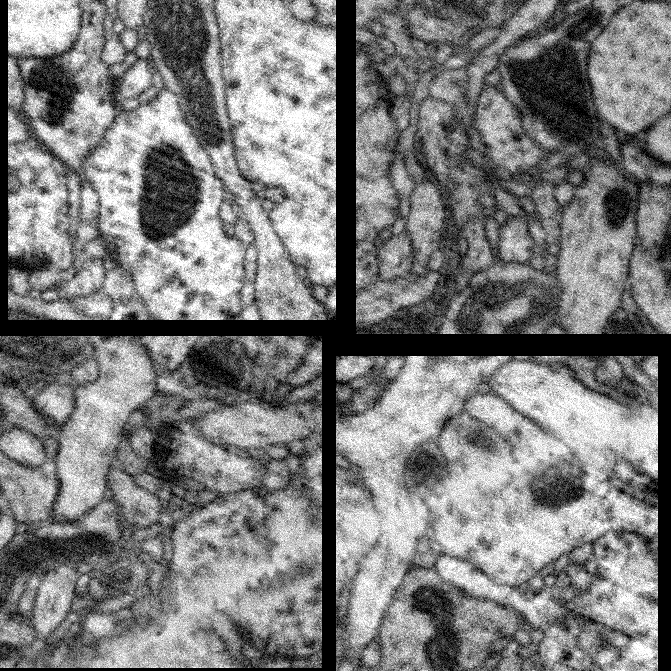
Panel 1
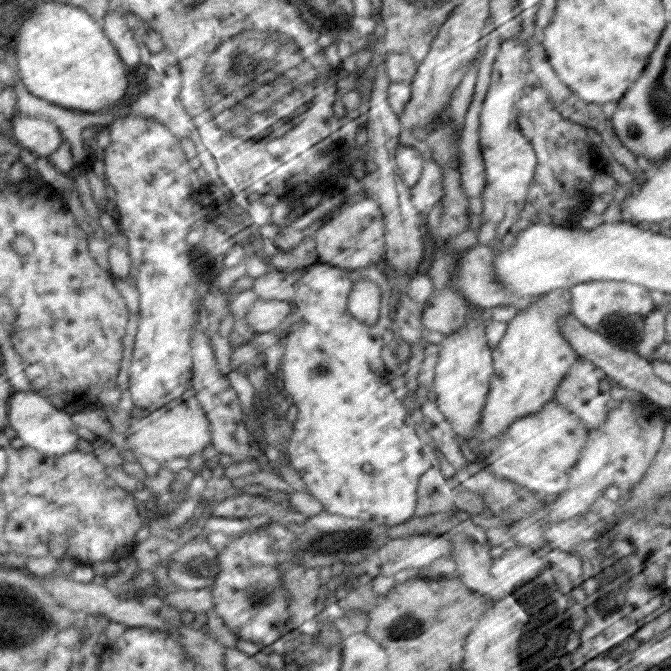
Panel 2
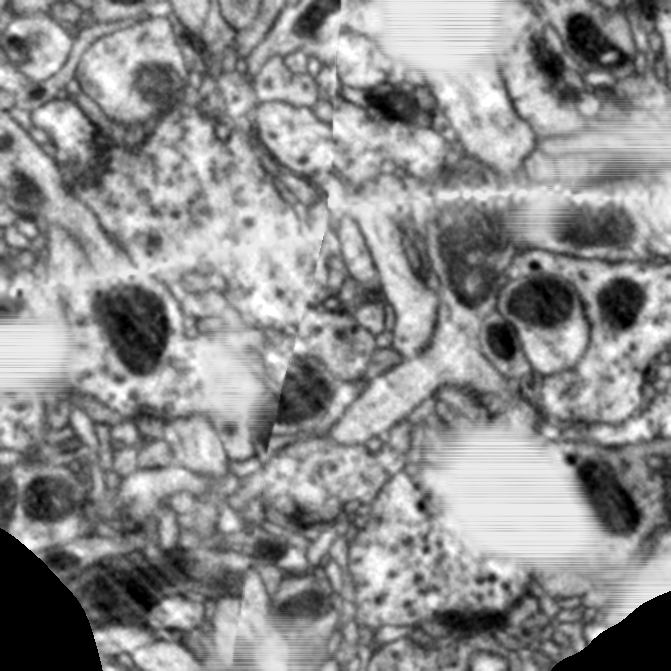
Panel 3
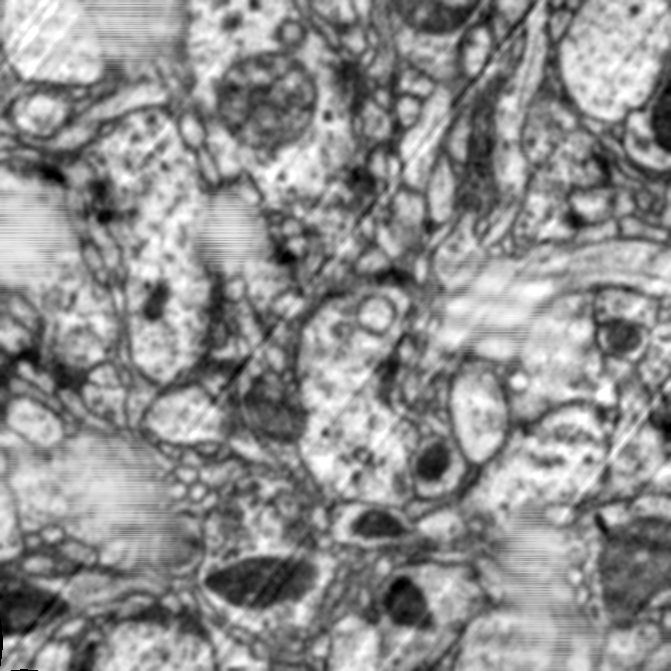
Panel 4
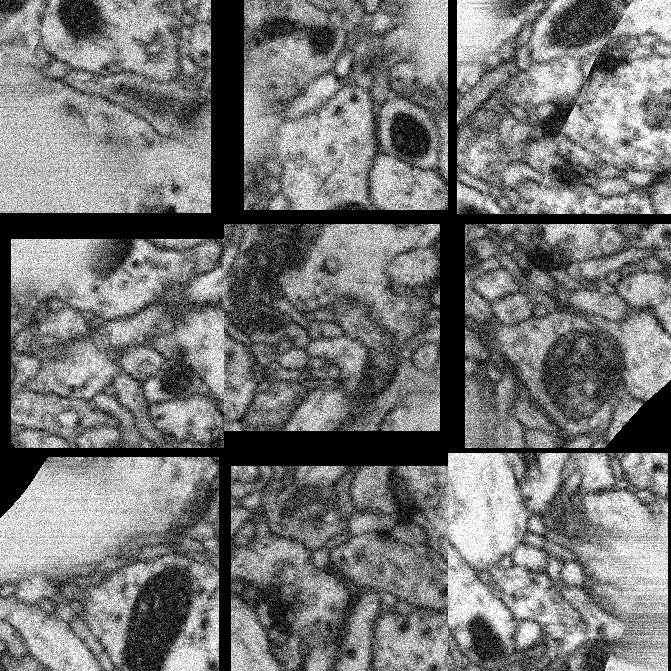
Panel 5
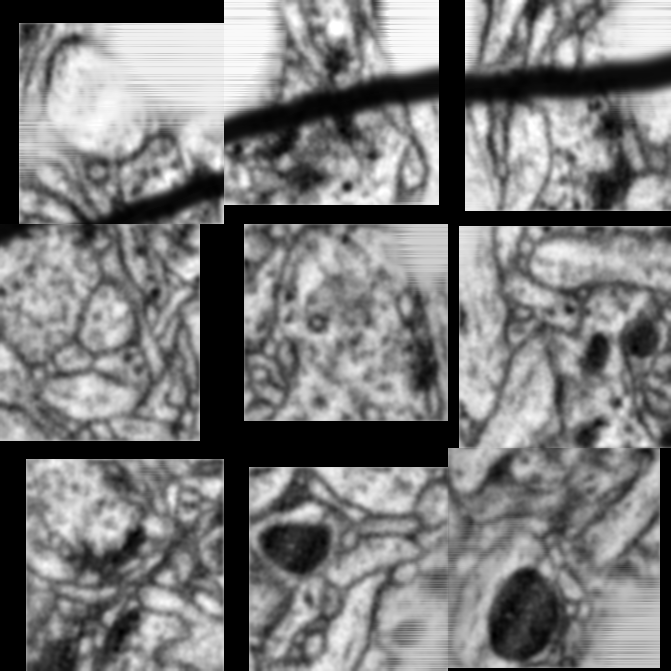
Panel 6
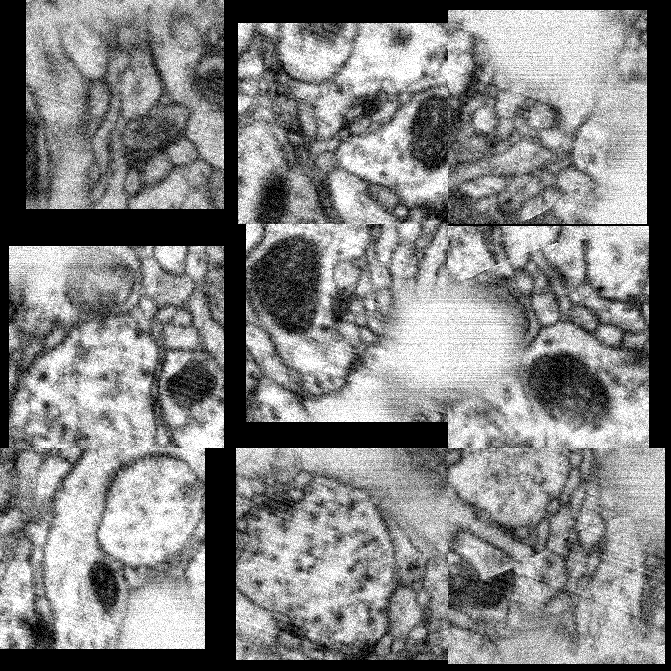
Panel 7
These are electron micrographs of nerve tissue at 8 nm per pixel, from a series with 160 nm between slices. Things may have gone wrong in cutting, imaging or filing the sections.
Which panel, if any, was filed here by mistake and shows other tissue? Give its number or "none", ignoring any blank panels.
none

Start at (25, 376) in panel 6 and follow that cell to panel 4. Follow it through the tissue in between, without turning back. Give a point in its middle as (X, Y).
(32, 420)

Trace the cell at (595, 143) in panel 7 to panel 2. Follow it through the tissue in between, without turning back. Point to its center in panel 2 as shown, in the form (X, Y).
(161, 196)

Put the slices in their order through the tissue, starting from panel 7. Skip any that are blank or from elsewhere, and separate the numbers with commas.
7, 3, 1, 5, 4, 2, 6

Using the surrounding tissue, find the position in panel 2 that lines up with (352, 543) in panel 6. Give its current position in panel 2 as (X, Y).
(339, 551)

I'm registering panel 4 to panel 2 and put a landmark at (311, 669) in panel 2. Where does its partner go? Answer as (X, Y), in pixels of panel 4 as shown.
(302, 655)

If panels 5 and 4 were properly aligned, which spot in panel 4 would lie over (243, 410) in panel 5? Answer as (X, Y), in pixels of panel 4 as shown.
(256, 488)

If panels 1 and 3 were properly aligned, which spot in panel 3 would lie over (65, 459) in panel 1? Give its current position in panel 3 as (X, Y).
(207, 588)

